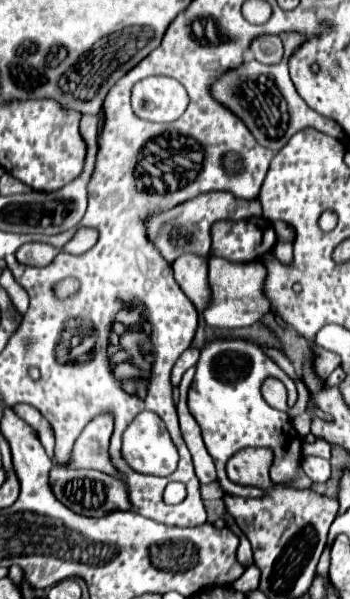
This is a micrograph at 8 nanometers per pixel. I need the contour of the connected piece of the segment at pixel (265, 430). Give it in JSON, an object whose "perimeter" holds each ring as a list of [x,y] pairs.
{"perimeter":[[[214,341],[206,343],[200,353],[200,361],[196,365],[196,375],[188,391],[188,407],[192,417],[198,421],[204,437],[204,445],[212,455],[218,471],[218,483],[226,495],[238,497],[264,497],[258,487],[242,487],[230,483],[226,477],[228,459],[246,447],[268,447],[274,453],[274,461],[270,467],[270,479],[276,485],[288,485],[296,489],[310,489],[312,479],[302,471],[302,441],[296,429],[292,427],[292,419],[288,413],[272,409],[262,393],[260,385],[266,377],[278,377],[288,389],[288,407],[294,407],[298,393],[294,381],[270,359],[262,353],[262,349],[248,341]]]}

